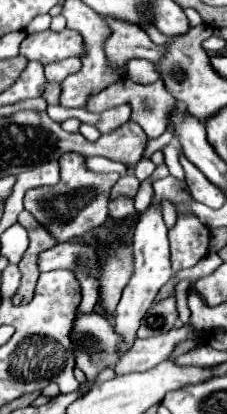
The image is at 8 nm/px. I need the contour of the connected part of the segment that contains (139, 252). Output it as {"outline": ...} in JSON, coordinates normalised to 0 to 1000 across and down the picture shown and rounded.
{"outline":[[[661,495],[661,505],[608,514],[599,548],[590,548],[590,582],[581,582],[590,664],[537,708],[537,722],[511,742],[511,766],[502,766],[502,800],[537,814],[520,848],[564,848],[590,833],[599,800],[617,790],[617,771],[643,761],[643,751],[670,737],[678,717],[696,713],[705,693],[767,664],[767,655],[749,650],[749,630],[740,630],[740,568],[731,568],[731,558],[740,553],[714,529],[705,500]]]}

